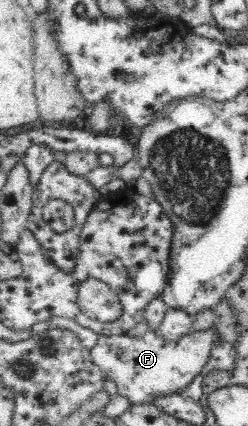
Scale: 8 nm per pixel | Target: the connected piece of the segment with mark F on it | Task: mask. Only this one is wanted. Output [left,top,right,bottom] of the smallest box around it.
[90,327,219,405]

